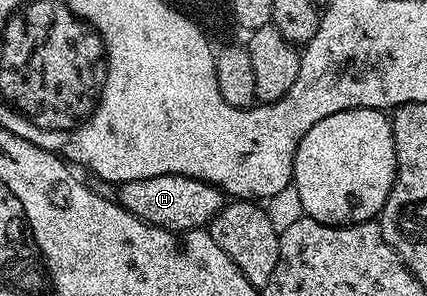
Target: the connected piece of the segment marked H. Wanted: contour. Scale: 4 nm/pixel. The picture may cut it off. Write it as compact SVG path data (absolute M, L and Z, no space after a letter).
M181 174L150 176L146 180L121 182L118 194L119 190L118 201L122 208L126 208L126 212L138 216L150 226L173 232L207 227L212 217L226 204L225 195L217 186Z

